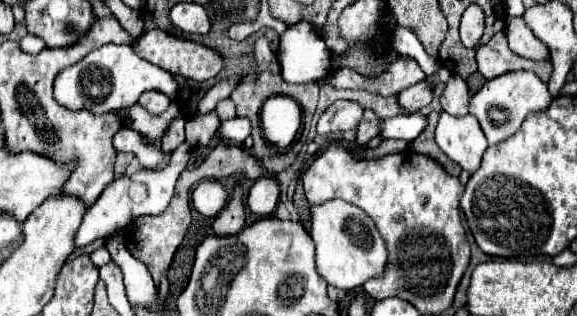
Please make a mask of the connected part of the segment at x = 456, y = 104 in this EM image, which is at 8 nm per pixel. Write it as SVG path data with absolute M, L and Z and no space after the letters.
M452 75L442 97L440 97L442 109L452 115L468 115L468 103L470 103L470 91L466 87L466 81L458 75Z

